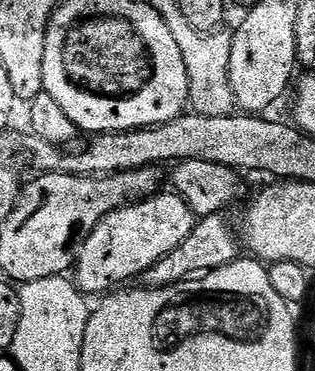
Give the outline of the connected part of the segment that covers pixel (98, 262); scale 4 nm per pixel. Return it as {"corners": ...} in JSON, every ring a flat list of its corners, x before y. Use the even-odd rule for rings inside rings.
{"corners":[[159,193,108,213,92,229,92,233,82,243,82,249,76,256,76,282,83,292,102,291,106,293,115,285,122,285,125,279,140,277,149,267,156,265,188,233,192,233,196,216,186,200,177,193],[113,283,118,283,114,284],[110,287,110,288,109,288]]}

